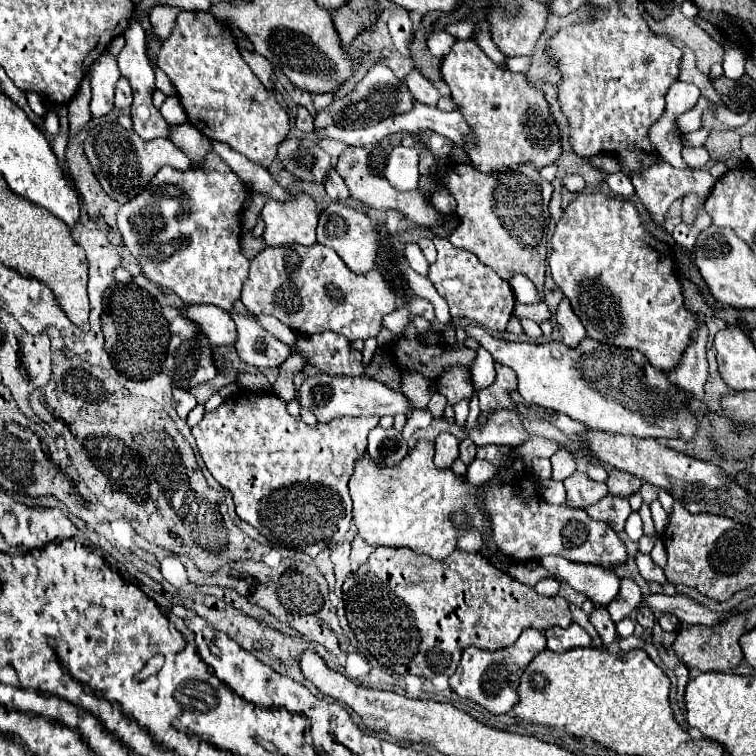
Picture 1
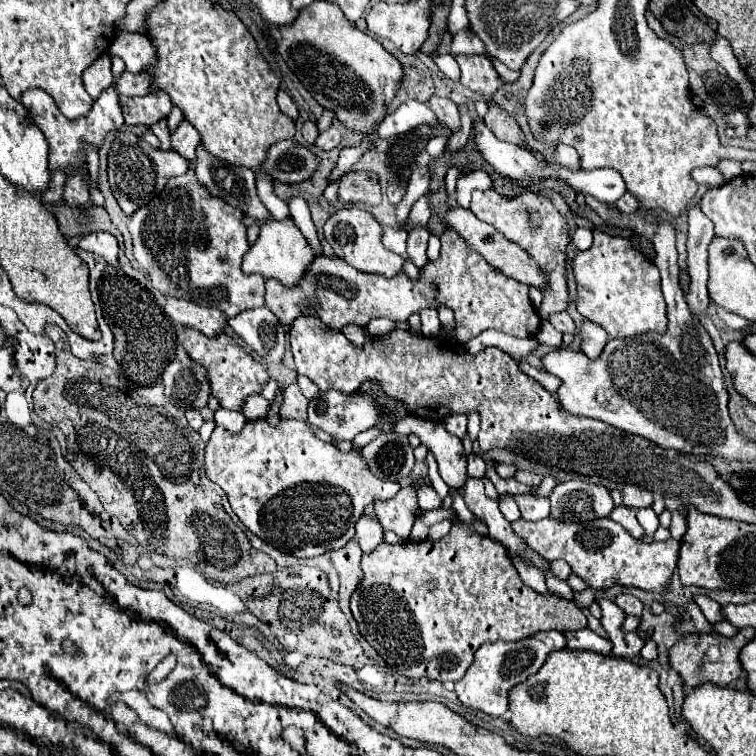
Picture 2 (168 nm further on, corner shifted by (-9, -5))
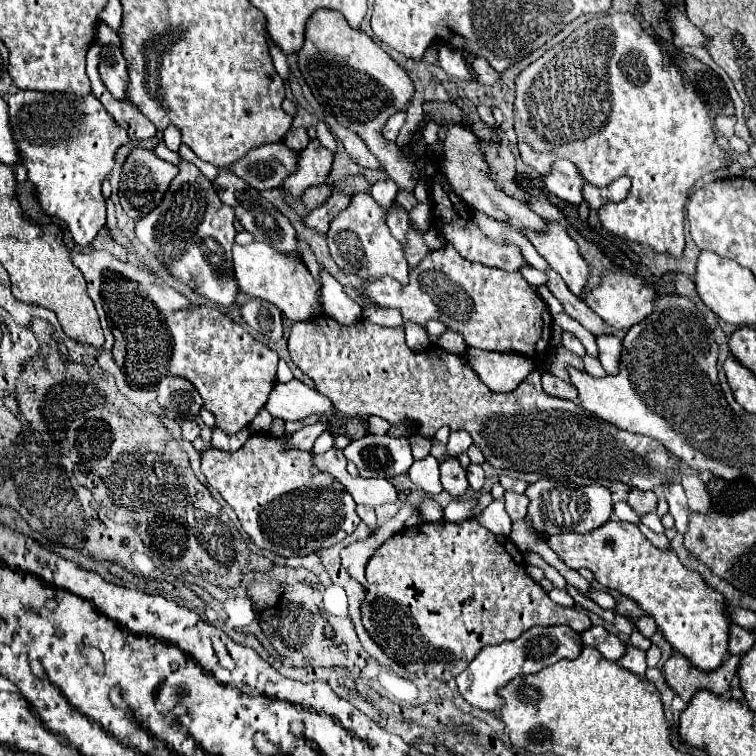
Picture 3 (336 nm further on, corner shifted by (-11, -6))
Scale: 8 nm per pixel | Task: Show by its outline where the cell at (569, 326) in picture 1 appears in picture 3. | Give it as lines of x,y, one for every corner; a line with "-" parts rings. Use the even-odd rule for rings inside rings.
599,335
597,337
597,347
599,347
599,361
603,369
611,375
617,369
619,353
621,353
621,341
615,335

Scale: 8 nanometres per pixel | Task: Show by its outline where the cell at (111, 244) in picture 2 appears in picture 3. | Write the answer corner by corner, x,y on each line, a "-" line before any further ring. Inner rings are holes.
19,89
9,97
9,119
13,137
23,153
23,165
29,171
29,181
37,187
43,211
65,221
77,245
91,245
99,229
105,225
101,181
113,169
115,151
129,143
127,131
93,95
83,103
65,93

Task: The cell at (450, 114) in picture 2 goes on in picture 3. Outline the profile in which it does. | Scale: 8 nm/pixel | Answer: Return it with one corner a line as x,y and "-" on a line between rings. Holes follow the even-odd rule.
463,123
449,125
447,137
443,141
443,161
439,161
439,167
441,167
441,173
447,179
447,183
453,187
453,191
463,201
467,201
467,205
487,213
489,217
495,217
495,219
501,219
501,221
509,221
517,229
523,229
523,227
531,227
535,231
543,231
545,229
545,221
537,213
533,213
519,199
513,199
513,197
505,195
495,185
495,181
491,181
489,165
483,159
483,153
479,149
479,139
475,137
475,133
467,125
463,125

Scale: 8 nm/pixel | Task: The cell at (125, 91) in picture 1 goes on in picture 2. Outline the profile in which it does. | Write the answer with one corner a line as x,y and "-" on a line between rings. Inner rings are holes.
153,92
141,97
120,95
119,104
125,124
145,124
145,126
153,126
155,122
168,116
173,108
165,92

